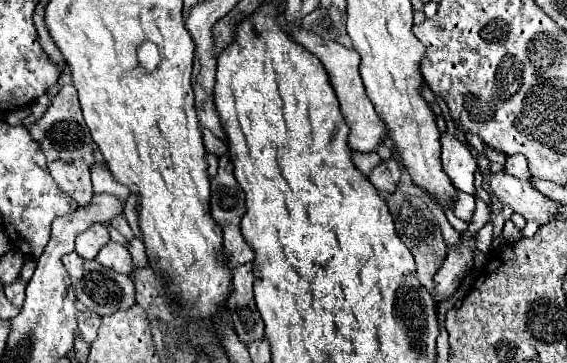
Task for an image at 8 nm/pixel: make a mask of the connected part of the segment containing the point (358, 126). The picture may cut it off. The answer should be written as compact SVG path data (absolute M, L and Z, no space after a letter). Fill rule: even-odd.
M303 28L289 30L289 34L293 36L293 40L297 40L301 46L305 46L311 54L315 54L323 62L323 66L325 66L325 70L331 78L331 84L335 88L335 94L339 98L341 112L343 112L343 116L345 116L345 120L351 128L351 134L349 134L351 150L355 150L355 152L375 152L377 146L387 140L389 130L383 124L381 116L377 114L377 110L375 110L373 102L369 100L369 96L365 92L365 86L361 82L361 76L359 76L361 58L359 58L359 54L353 48L345 48L345 46L333 42L333 40L321 40L319 36L313 36L311 32L305 32Z

